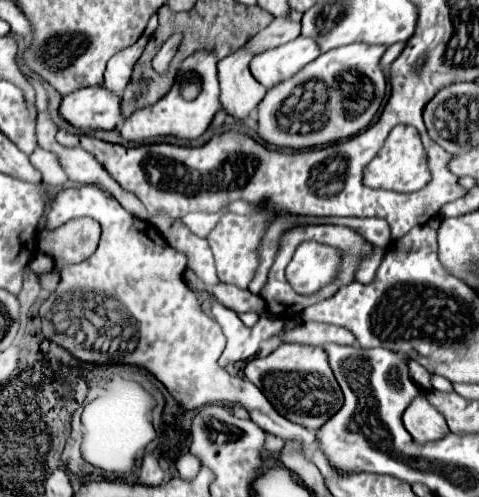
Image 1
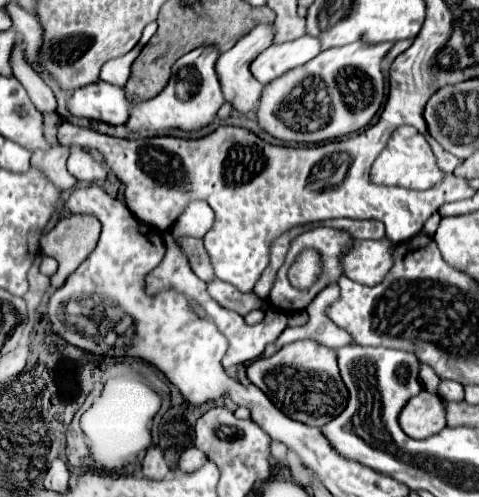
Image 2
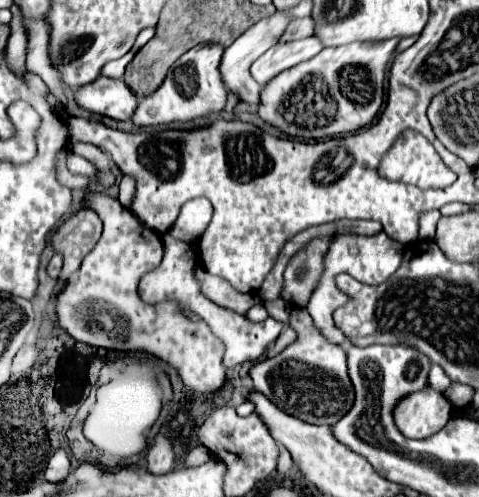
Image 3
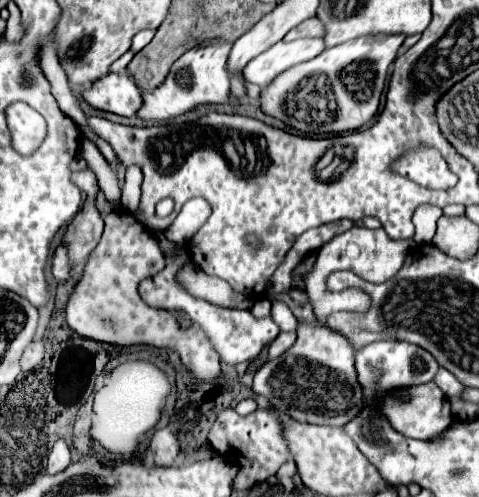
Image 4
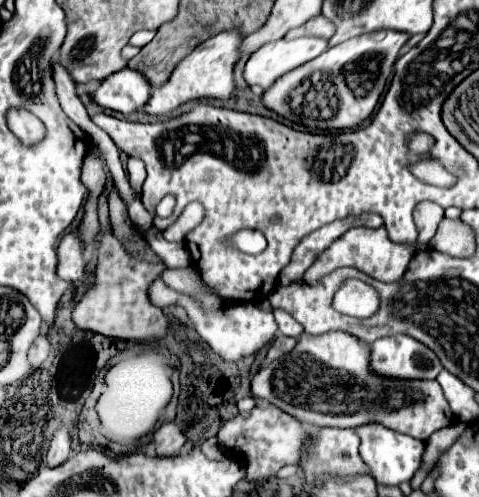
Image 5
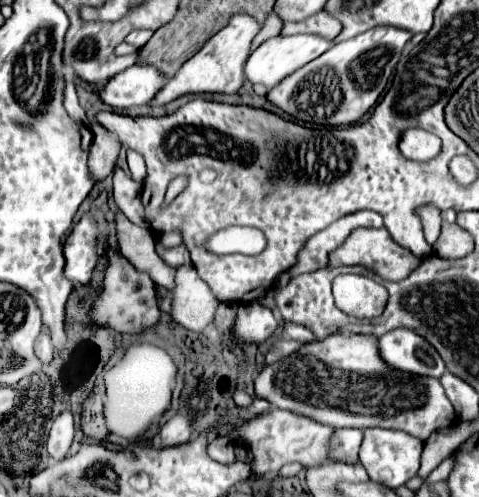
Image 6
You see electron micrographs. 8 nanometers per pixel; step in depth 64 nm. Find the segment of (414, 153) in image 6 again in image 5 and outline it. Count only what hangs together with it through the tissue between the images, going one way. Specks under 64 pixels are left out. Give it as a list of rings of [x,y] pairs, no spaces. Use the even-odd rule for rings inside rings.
[[[416,134],[410,140],[410,150],[416,152],[418,156],[426,156],[430,152],[430,146],[432,146],[432,138],[426,136],[426,134]]]

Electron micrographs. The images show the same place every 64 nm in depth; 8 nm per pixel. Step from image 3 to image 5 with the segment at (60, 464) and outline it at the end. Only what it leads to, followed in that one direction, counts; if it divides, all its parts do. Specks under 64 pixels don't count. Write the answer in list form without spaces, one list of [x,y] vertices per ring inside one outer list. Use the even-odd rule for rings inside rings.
[[[62,426],[56,430],[56,434],[52,438],[46,462],[50,468],[56,468],[56,466],[64,464],[64,460],[68,460],[68,458],[70,458],[70,432],[68,432],[68,426]]]

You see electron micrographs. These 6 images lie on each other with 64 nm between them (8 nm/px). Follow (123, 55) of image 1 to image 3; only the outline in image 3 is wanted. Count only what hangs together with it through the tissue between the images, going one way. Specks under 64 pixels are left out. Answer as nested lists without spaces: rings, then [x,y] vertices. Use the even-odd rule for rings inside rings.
[[[132,50],[118,60],[107,63],[101,71],[101,76],[119,79],[125,74],[127,65],[133,60],[135,52]]]

